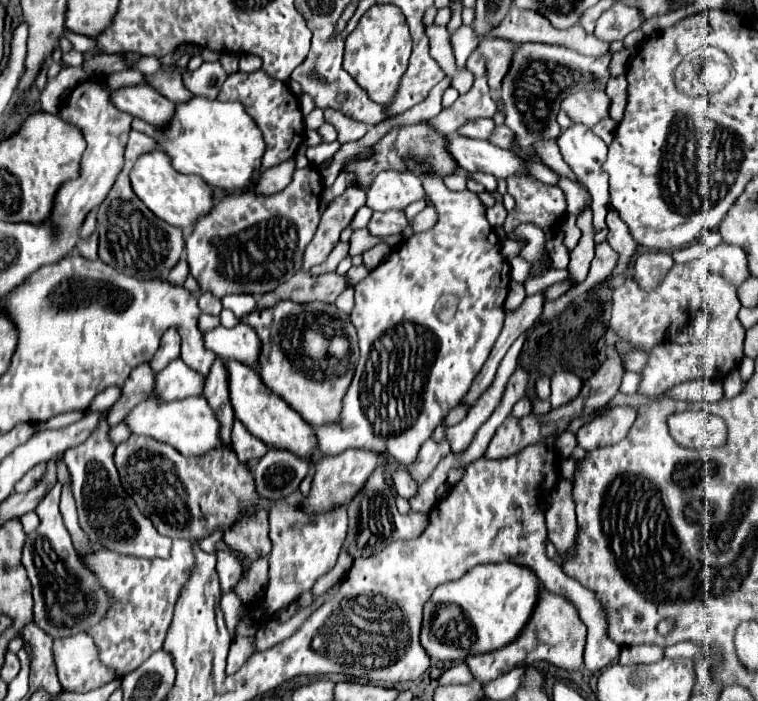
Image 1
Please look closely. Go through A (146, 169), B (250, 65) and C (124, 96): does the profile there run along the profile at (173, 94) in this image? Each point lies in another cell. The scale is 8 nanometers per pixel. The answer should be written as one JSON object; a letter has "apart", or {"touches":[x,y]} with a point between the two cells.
{"A":"apart","B":"apart","C":{"touches":[161,93]}}

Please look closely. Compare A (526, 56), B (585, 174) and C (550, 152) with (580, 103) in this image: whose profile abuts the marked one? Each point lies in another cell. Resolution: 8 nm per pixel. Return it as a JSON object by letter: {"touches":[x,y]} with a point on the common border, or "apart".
{"A":{"touches":[579,91]},"B":{"touches":[581,123]},"C":"apart"}

